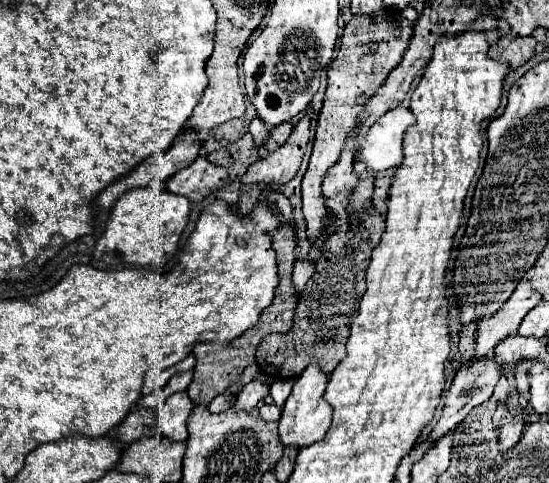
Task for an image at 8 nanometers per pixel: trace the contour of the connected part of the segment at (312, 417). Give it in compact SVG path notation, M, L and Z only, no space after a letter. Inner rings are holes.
M310 363L304 369L304 373L294 381L294 389L284 403L282 417L280 417L280 439L286 447L288 445L296 445L296 447L312 445L312 443L320 441L326 435L326 431L330 429L332 407L324 399L328 379L330 379L330 375L322 369L320 363Z

